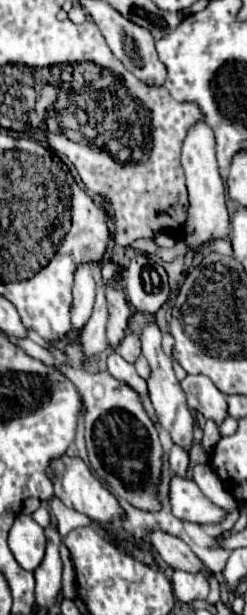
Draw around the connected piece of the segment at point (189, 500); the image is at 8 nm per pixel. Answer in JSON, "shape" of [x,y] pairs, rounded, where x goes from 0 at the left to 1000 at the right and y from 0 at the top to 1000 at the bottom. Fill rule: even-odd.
{"shape":[[[692,777],[692,823],[700,836],[741,849],[789,852],[887,852],[911,846],[919,833],[870,823],[781,780],[765,777]]]}

